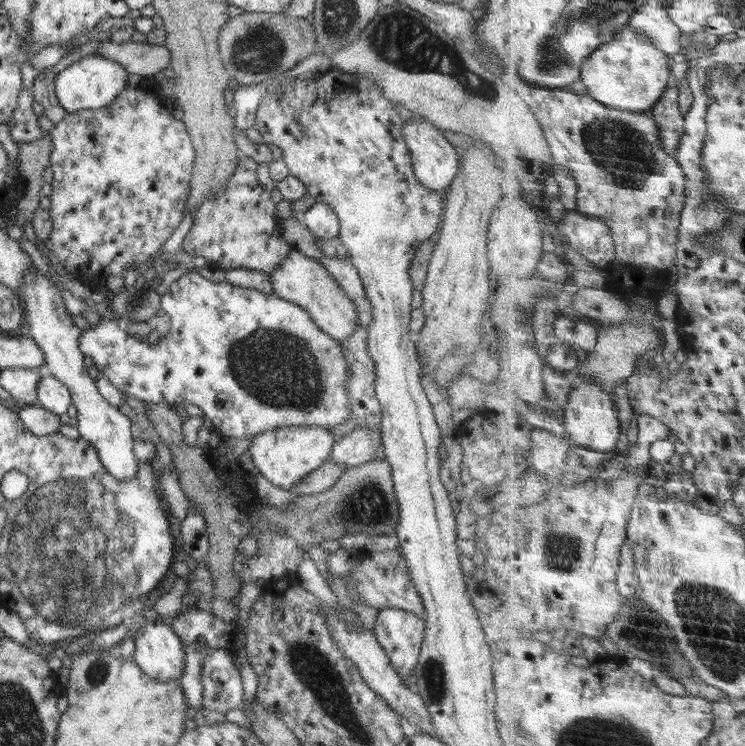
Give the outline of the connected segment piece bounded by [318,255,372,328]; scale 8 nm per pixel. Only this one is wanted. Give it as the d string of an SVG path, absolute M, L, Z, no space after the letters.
M324 255L318 261L344 289L348 298L354 302L360 325L368 328L370 321L372 321L372 306L366 296L360 275L352 261L349 258L340 259L328 255Z

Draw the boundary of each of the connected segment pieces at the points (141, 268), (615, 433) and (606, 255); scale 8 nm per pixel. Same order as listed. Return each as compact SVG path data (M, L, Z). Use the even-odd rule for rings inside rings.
M126 87L118 94L115 102L112 102L109 106L100 109L86 109L67 113L62 121L55 124L51 134L48 133L54 146L54 150L50 154L50 167L54 173L52 174L54 180L52 180L51 186L47 188L51 200L49 214L52 220L52 231L46 241L46 246L48 251L58 258L58 264L66 272L69 272L68 276L72 280L78 280L78 282L82 282L84 286L88 286L92 290L100 288L100 286L105 286L108 276L120 276L120 278L124 278L124 274L130 268L136 270L135 272L138 277L142 277L146 282L152 284L154 278L161 274L156 265L155 267L154 265L150 265L150 260L154 262L152 256L156 256L156 253L161 252L162 246L173 235L174 230L178 228L183 218L184 206L186 206L191 189L191 177L196 152L191 142L191 136L188 135L183 121L176 120L172 116L172 102L170 100L166 102L166 100L160 99L161 96L157 93L142 92L142 88L134 90L134 88Z
M583 380L583 384L570 395L570 400L565 407L564 416L566 427L572 440L580 446L598 449L602 452L613 454L620 442L621 424L618 420L618 410L610 389L604 389L595 382Z
M577 209L567 210L559 231L567 237L569 246L601 271L616 259L612 230L602 218L585 215Z

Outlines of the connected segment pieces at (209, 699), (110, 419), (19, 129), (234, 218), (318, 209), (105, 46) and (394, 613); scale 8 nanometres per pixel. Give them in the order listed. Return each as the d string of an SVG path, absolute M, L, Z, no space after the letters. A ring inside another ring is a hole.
M216 649L202 668L203 706L218 713L239 708L243 702L240 672L227 649Z
M33 265L22 275L20 286L18 296L22 299L24 310L24 333L42 350L44 373L62 382L70 391L72 403L77 408L76 428L79 436L96 447L100 461L114 478L125 481L136 477L139 462L133 453L135 440L132 436L132 421L98 393L95 381L88 375L84 367L84 354L78 346L82 330L75 325L72 313L66 309L62 291L56 288L50 277L46 277Z
M22 86L17 103L17 112L13 114L8 124L10 138L16 145L33 142L46 136L46 133L38 127L38 117L35 116L32 109L32 104L35 101L32 94L32 87L25 88Z
M241 155L238 169L228 185L224 186L224 190L220 194L216 194L216 197L208 198L206 202L202 202L200 208L196 208L191 213L194 215L192 226L180 251L194 257L203 256L209 266L220 268L220 270L248 268L268 274L272 274L274 268L278 267L280 261L288 255L292 247L283 240L281 220L274 214L276 206L272 202L271 193L260 186L257 178L259 165L252 159Z
M315 202L303 213L303 224L317 240L331 240L340 231L339 220L334 209L328 204Z
M132 40L122 44L100 42L97 51L92 55L112 59L124 66L129 73L138 74L143 78L170 67L170 58L173 57L166 45L145 44Z
M383 609L376 616L375 637L390 665L408 687L410 674L418 665L425 620L401 609Z

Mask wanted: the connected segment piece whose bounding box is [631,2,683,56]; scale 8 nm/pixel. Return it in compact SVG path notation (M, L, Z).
M651 2L640 6L632 17L631 25L640 33L646 33L660 50L669 55L682 50L681 26L669 15L669 10L662 6L652 7Z

